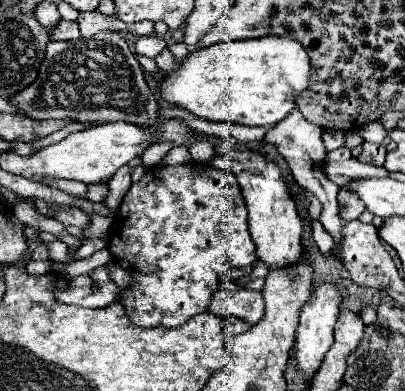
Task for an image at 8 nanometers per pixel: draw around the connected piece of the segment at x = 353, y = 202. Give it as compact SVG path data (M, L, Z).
M347 188L339 190L339 206L341 206L341 216L345 220L355 220L361 216L363 208L363 200L359 200L359 196L355 196L355 192L347 192Z

